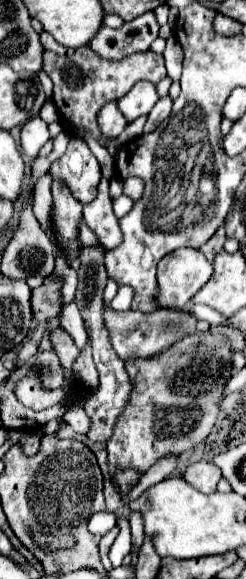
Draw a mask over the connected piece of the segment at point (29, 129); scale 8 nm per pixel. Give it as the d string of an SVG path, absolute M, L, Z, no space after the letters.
M35 116L35 118L27 120L27 124L23 124L23 128L21 128L21 148L23 148L27 158L37 158L39 150L43 148L43 144L47 140L49 140L47 124L39 116Z

